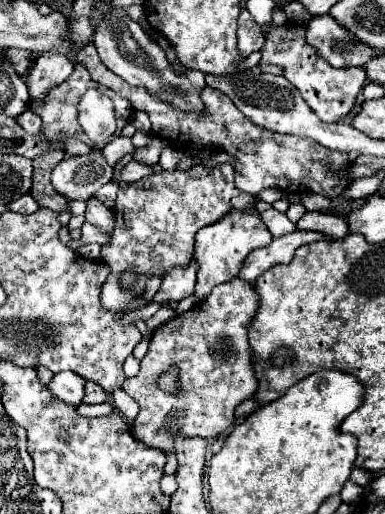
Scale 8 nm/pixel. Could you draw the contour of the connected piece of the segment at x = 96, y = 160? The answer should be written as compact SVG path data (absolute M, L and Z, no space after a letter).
M101 150L63 158L51 172L55 190L71 200L89 200L107 182L111 182L111 166Z

